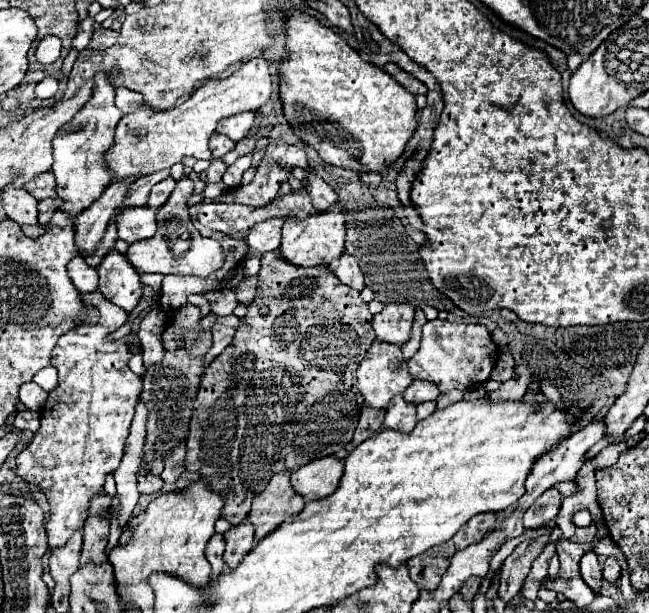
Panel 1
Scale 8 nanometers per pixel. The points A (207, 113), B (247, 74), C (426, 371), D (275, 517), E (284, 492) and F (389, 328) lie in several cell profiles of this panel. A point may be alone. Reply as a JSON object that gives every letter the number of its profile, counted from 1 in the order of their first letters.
{"A":1,"B":1,"C":2,"D":3,"E":3,"F":4}

